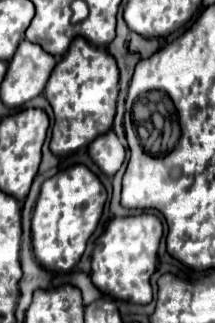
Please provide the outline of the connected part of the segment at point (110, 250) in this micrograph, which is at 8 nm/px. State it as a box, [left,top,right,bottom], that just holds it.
[92,214,162,304]

